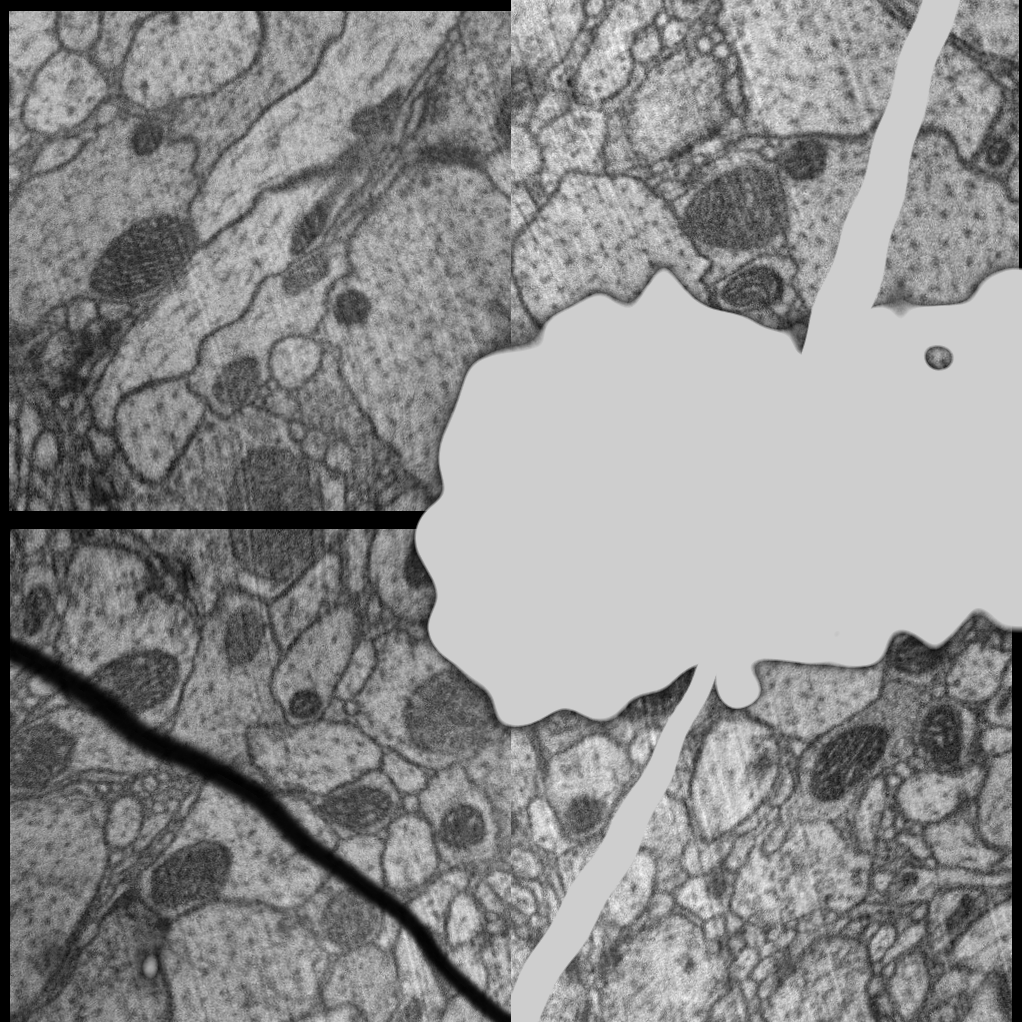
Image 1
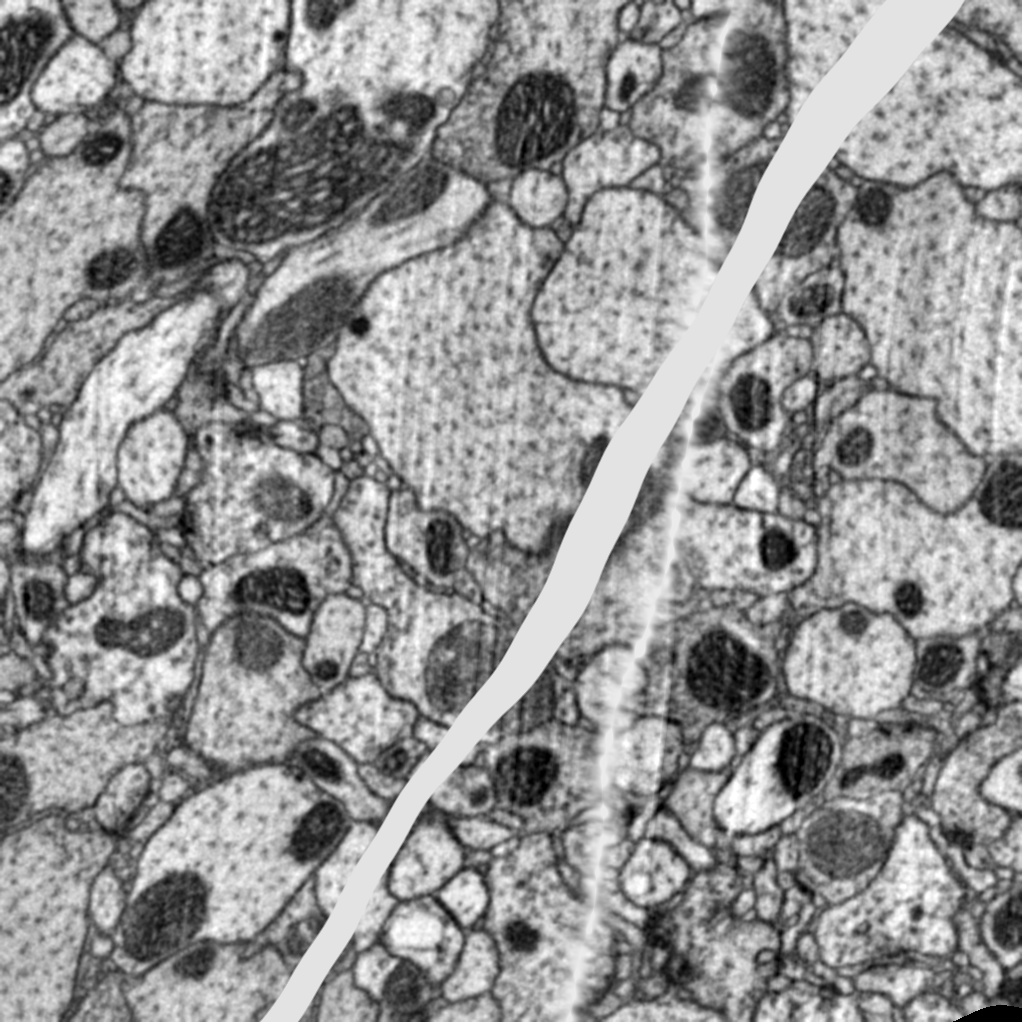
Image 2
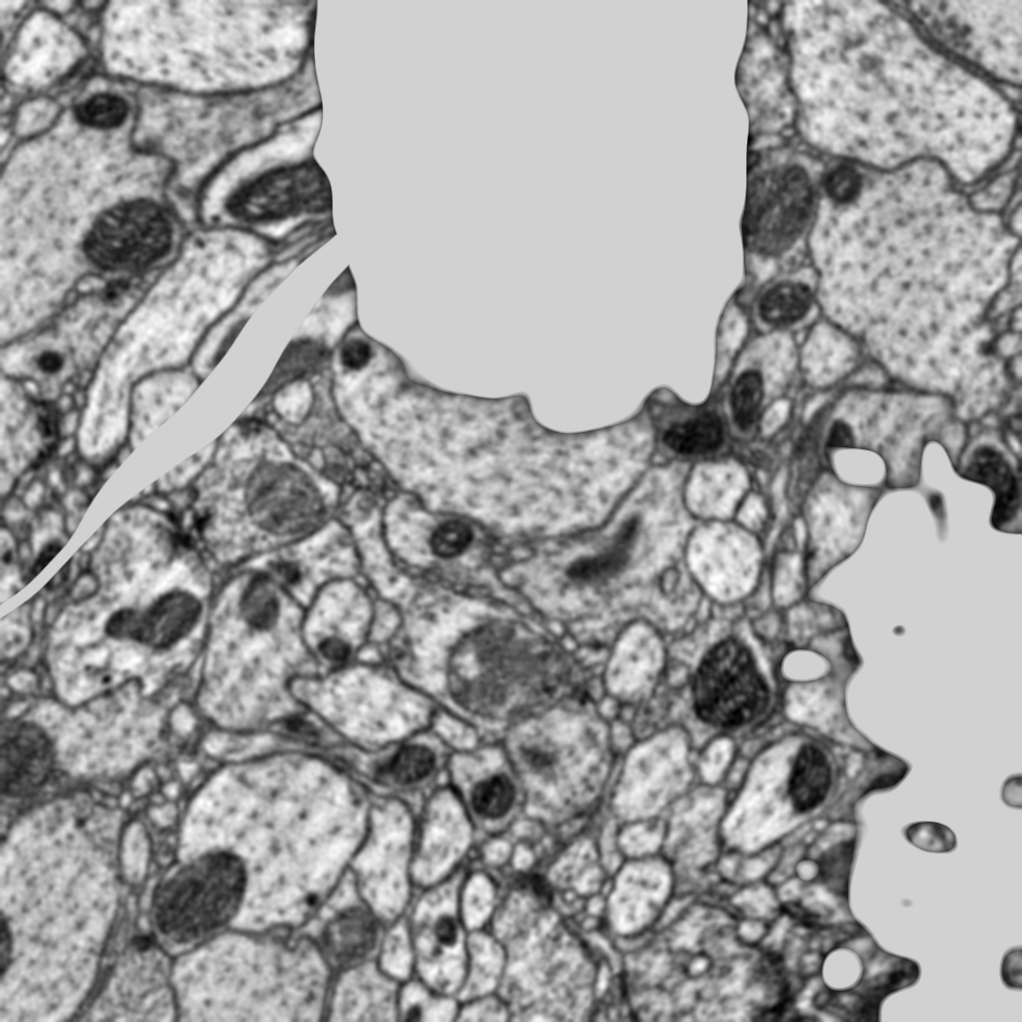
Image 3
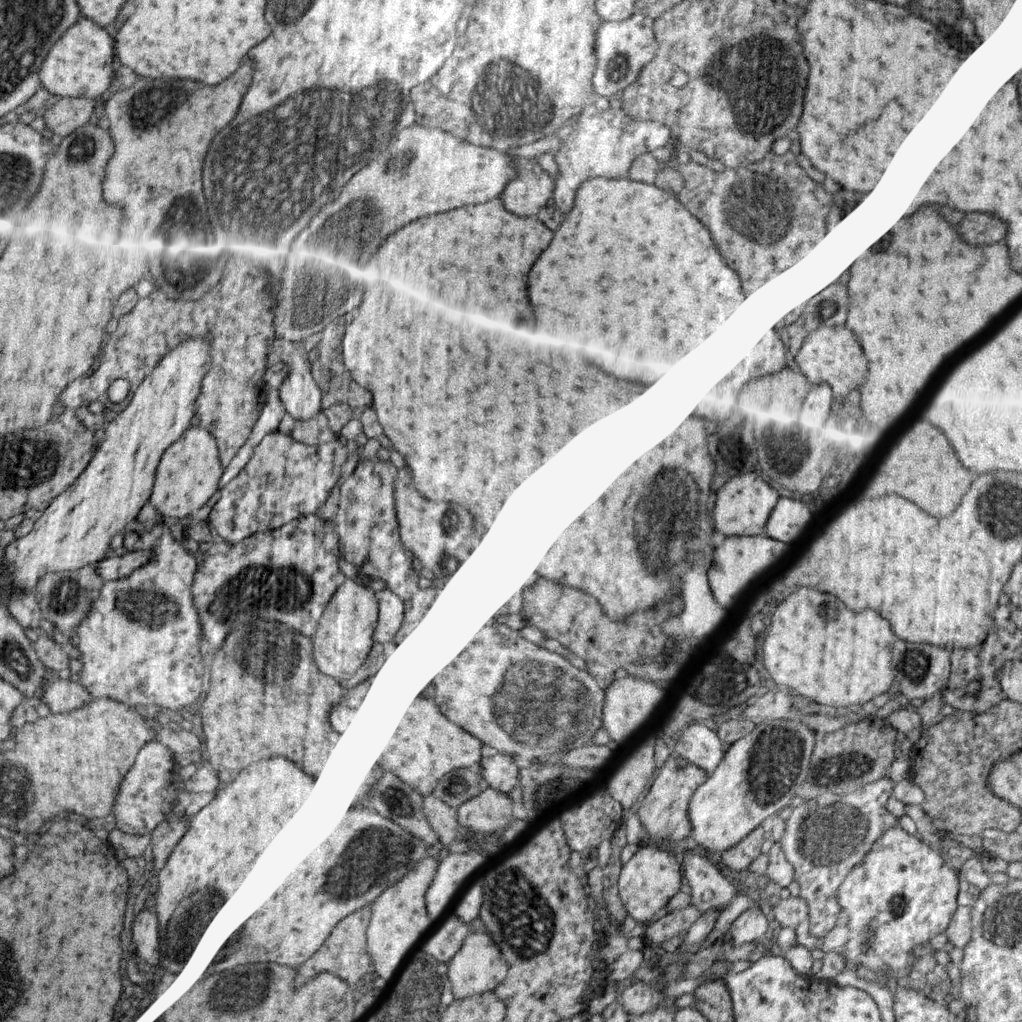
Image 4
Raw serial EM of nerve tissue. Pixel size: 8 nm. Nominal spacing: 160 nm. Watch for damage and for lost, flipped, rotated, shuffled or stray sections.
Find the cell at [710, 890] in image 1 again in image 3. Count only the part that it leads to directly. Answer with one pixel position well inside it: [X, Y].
[755, 899]

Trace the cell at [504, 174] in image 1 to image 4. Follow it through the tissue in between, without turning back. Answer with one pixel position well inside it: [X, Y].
[531, 189]

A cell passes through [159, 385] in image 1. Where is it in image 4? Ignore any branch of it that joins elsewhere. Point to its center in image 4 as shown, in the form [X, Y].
[188, 473]

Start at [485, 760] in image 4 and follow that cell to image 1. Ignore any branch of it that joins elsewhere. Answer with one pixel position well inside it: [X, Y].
[407, 778]

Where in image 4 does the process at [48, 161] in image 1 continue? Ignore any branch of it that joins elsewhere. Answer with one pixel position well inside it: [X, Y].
[68, 116]

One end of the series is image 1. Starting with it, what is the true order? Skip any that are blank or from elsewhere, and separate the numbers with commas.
1, 3, 2, 4

